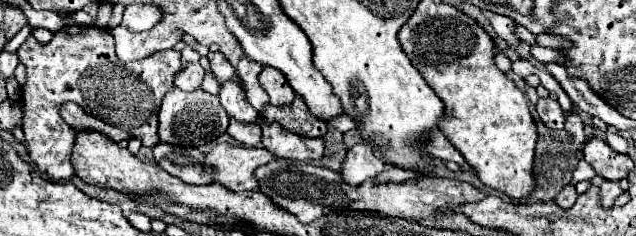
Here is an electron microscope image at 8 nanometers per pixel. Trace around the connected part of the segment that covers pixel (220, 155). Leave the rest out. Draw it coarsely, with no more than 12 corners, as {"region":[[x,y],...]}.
{"region":[[219,143],[205,155],[217,185],[257,189],[253,171],[277,157]]}

